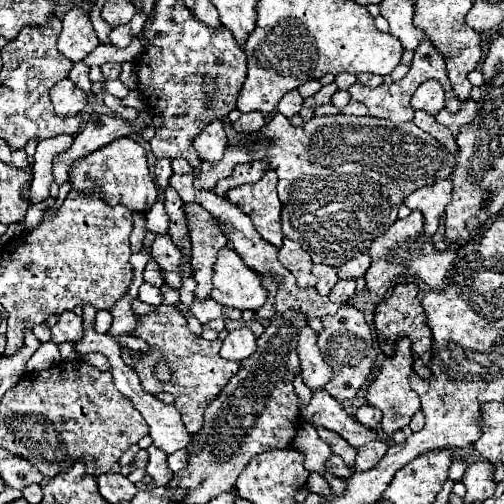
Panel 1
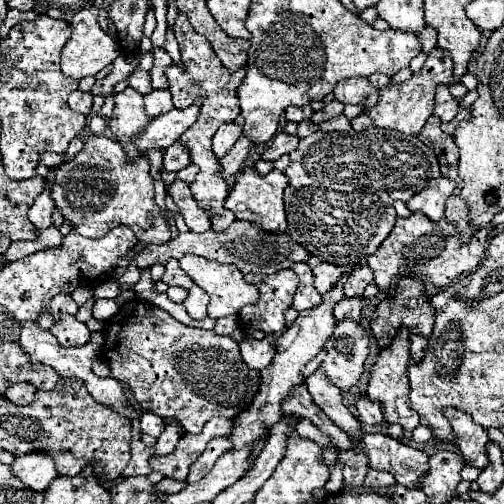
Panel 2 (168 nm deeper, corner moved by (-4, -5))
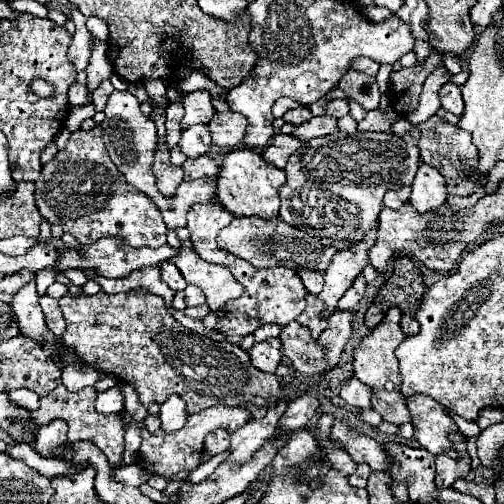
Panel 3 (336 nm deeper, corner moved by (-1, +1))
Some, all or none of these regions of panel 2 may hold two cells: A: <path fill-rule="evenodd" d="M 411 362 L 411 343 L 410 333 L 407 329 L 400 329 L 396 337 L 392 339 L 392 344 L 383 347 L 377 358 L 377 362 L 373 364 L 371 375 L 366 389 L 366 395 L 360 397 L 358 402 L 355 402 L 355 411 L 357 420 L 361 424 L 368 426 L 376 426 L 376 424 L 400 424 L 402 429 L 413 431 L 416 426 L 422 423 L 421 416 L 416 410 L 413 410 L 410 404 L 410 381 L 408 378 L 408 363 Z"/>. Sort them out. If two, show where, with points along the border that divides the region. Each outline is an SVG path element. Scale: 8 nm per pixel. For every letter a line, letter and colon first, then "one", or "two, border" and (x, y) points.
A: two, border (365, 396), (380, 406), (381, 414), (385, 421)

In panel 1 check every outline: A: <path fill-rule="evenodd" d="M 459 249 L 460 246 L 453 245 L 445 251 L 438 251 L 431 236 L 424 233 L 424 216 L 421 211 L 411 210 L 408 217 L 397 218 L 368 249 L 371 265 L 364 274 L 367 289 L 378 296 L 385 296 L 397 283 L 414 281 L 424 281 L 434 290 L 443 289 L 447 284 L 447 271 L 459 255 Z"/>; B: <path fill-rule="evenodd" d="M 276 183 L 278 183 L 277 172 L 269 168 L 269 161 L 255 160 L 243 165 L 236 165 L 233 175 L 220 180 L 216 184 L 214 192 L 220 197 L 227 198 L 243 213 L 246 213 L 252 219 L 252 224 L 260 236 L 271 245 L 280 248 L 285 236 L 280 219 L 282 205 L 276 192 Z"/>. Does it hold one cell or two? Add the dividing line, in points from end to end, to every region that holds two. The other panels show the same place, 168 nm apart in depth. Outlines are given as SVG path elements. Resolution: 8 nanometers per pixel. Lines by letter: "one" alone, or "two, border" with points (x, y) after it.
A: one
B: two, border (268, 167), (258, 180), (234, 186), (225, 196)

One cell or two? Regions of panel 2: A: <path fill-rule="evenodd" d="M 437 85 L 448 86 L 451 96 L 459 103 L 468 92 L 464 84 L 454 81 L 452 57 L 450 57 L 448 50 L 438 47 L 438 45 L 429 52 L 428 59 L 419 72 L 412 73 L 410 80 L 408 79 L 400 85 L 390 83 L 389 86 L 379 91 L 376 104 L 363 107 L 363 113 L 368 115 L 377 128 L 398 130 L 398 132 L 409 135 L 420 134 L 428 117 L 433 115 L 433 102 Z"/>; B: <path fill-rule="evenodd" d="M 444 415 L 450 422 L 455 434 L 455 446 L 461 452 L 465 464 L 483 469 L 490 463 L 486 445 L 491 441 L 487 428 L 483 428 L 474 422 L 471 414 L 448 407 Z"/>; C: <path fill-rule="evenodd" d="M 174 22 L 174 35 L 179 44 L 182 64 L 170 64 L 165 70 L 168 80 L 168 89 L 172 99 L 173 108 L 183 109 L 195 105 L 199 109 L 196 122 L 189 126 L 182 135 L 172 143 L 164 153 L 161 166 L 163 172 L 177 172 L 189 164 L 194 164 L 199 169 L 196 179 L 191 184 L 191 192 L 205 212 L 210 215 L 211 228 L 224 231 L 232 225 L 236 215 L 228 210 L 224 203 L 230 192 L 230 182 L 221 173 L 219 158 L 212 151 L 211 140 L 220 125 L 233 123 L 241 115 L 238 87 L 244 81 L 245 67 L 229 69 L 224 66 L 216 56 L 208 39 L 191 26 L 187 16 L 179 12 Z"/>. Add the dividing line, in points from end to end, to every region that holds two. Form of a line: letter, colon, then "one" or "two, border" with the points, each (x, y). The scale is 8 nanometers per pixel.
A: one
B: one
C: two, border (175, 143), (181, 144), (187, 150), (188, 159), (191, 162)

